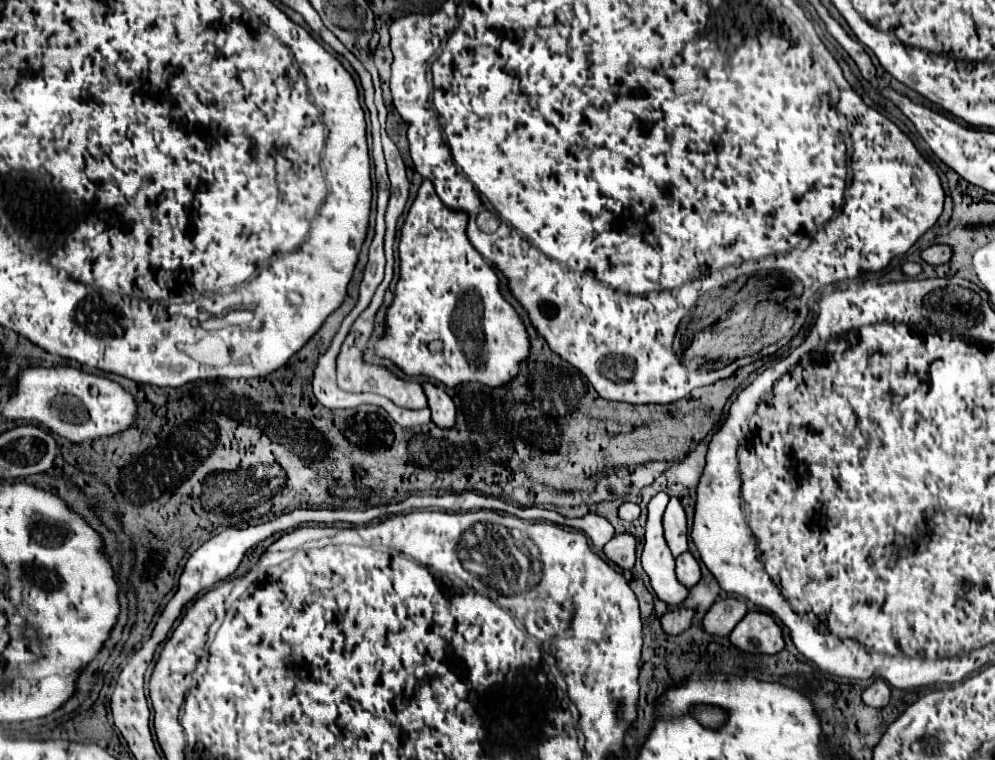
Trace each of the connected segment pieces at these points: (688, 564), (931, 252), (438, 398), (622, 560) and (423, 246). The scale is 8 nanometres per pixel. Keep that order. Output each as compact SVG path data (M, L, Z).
M690 551L676 557L676 577L686 589L692 589L700 581L700 565Z
M932 245L922 251L922 259L930 265L944 265L952 257L952 249L948 245Z
M424 383L424 393L428 397L428 407L432 411L432 421L442 429L454 427L454 423L456 423L454 401L442 389L438 389L432 383Z
M628 533L616 535L604 545L604 553L620 569L632 569L636 561L636 539Z
M424 179L400 231L400 279L394 289L392 305L386 309L384 333L374 347L374 353L380 359L392 361L406 377L426 375L450 389L470 381L486 387L506 387L516 379L520 363L530 357L530 337L518 311L500 293L500 279L494 267L470 245L466 221L468 215L464 211L454 213L448 209L436 195L434 185Z

